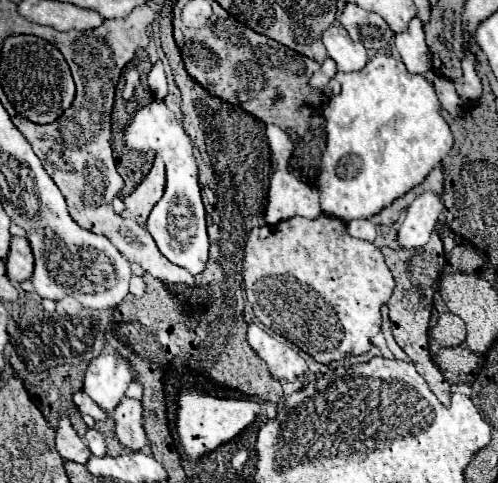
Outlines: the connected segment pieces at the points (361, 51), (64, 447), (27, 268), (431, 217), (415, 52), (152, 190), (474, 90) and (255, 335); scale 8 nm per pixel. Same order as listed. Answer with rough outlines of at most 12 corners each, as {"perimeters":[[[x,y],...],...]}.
{"perimeters":[[[330,26],[322,42],[338,72],[362,70],[368,52],[342,26]],[[68,418],[56,430],[56,450],[64,460],[86,464],[92,456]],[[12,238],[6,262],[12,282],[32,276],[34,256],[26,238]],[[432,192],[406,210],[400,248],[426,246],[444,204]],[[418,18],[394,44],[412,74],[430,68],[430,50]],[[154,161],[140,186],[124,198],[126,210],[144,226],[162,198],[166,171]],[[468,50],[464,74],[454,80],[464,104],[482,96],[480,78],[474,72],[474,56]],[[248,326],[248,344],[274,380],[308,374],[304,358],[286,342]]]}

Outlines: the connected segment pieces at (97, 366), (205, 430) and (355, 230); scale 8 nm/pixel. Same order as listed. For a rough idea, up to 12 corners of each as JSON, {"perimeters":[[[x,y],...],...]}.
{"perimeters":[[[118,352],[88,364],[84,392],[106,412],[136,380]],[[184,382],[178,434],[190,460],[238,436],[256,400],[218,398]],[[370,220],[346,222],[346,232],[374,242],[376,226]]]}

